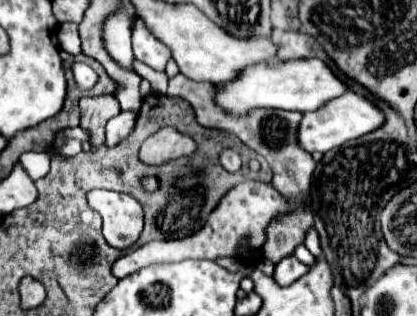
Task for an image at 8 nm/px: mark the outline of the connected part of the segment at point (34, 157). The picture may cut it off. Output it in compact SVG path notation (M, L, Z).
M48 151L23 153L19 161L32 181L38 181L50 171L50 154Z

